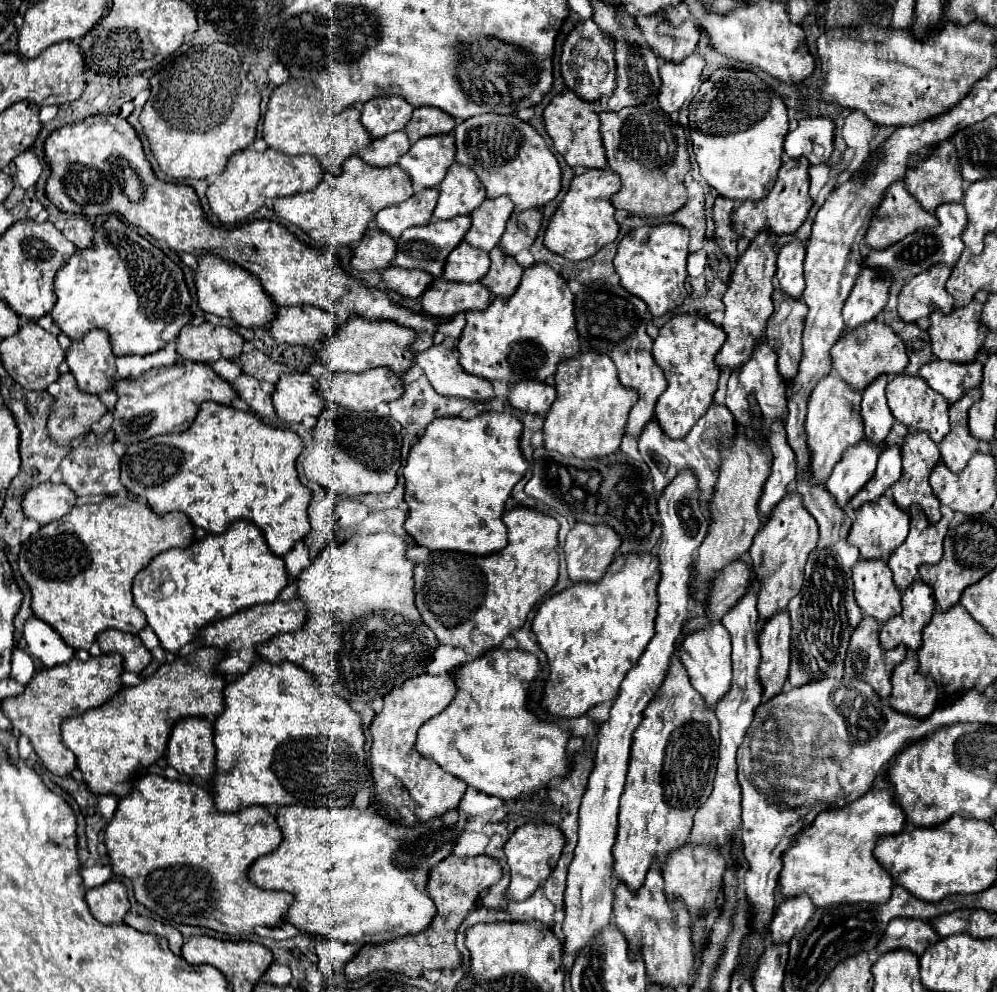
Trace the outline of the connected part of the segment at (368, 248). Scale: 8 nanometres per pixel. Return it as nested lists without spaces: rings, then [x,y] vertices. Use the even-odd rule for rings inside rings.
[[[368,228],[360,246],[352,254],[352,268],[356,270],[384,270],[392,264],[396,242],[390,234],[378,228]]]

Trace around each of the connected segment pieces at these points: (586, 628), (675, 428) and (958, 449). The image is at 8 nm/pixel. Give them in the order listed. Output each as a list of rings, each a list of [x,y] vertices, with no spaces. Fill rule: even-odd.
[[[628,552],[616,556],[614,562],[608,566],[604,578],[600,582],[578,582],[570,588],[546,598],[534,620],[532,632],[538,638],[542,652],[550,664],[550,678],[544,686],[544,700],[542,706],[552,716],[562,718],[578,718],[584,716],[590,708],[600,702],[614,700],[620,690],[620,682],[624,680],[626,672],[634,668],[646,650],[650,638],[654,636],[654,618],[656,618],[656,588],[660,582],[660,562],[654,552]]]
[[[678,314],[660,328],[660,336],[654,340],[654,360],[662,366],[668,388],[656,402],[656,418],[668,438],[684,438],[712,404],[712,394],[716,392],[720,376],[714,356],[724,340],[724,330],[708,322],[704,316]]]
[[[980,388],[968,390],[958,402],[950,404],[950,434],[942,440],[942,462],[952,472],[962,472],[974,452],[978,452],[978,440],[968,430],[968,408],[978,402]]]

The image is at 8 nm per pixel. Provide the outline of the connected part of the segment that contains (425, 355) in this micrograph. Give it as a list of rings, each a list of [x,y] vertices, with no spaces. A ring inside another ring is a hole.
[[[432,346],[424,352],[414,354],[414,364],[422,368],[432,388],[442,396],[456,396],[456,398],[474,398],[486,400],[494,398],[492,384],[486,378],[478,378],[466,374],[450,348]]]

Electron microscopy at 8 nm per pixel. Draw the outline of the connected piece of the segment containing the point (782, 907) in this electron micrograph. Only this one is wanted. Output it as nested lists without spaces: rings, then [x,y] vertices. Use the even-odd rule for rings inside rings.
[[[798,894],[796,898],[786,898],[778,904],[774,918],[770,922],[770,940],[774,944],[790,942],[790,938],[806,926],[810,916],[814,914],[816,906],[806,894]]]

